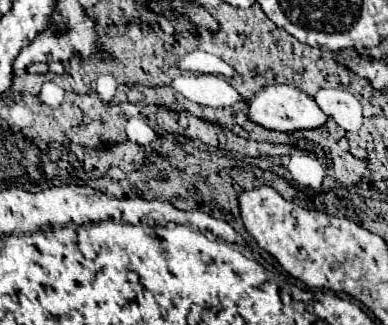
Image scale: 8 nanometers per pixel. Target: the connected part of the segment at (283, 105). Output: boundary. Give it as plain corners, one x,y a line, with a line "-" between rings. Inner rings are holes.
267,85
263,87
255,97
247,101
247,117
271,131
299,131
299,129
315,129
325,125
327,115
317,107
315,99
305,95
301,89
293,85

